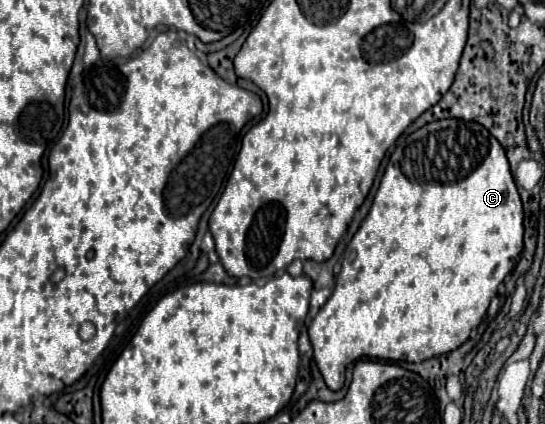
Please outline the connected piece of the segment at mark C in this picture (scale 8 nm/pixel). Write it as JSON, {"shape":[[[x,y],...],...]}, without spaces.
{"shape":[[[443,119],[427,123],[425,127],[417,129],[415,133],[407,135],[403,141],[397,143],[395,151],[391,153],[391,159],[387,163],[387,169],[383,173],[379,191],[373,199],[373,207],[365,221],[361,223],[359,231],[347,245],[341,273],[337,275],[333,295],[329,301],[321,307],[313,323],[309,325],[309,339],[313,345],[313,357],[315,363],[325,379],[325,385],[331,391],[339,391],[343,387],[343,375],[349,363],[355,363],[359,359],[385,359],[385,361],[411,361],[421,363],[431,357],[451,353],[457,347],[461,347],[467,339],[473,327],[477,327],[487,313],[487,307],[491,299],[497,295],[497,287],[503,283],[503,279],[513,271],[513,267],[519,261],[519,255],[523,251],[523,207],[517,193],[517,185],[513,181],[509,161],[505,157],[503,147],[499,141],[479,123],[473,121],[461,121],[461,119]]]}

